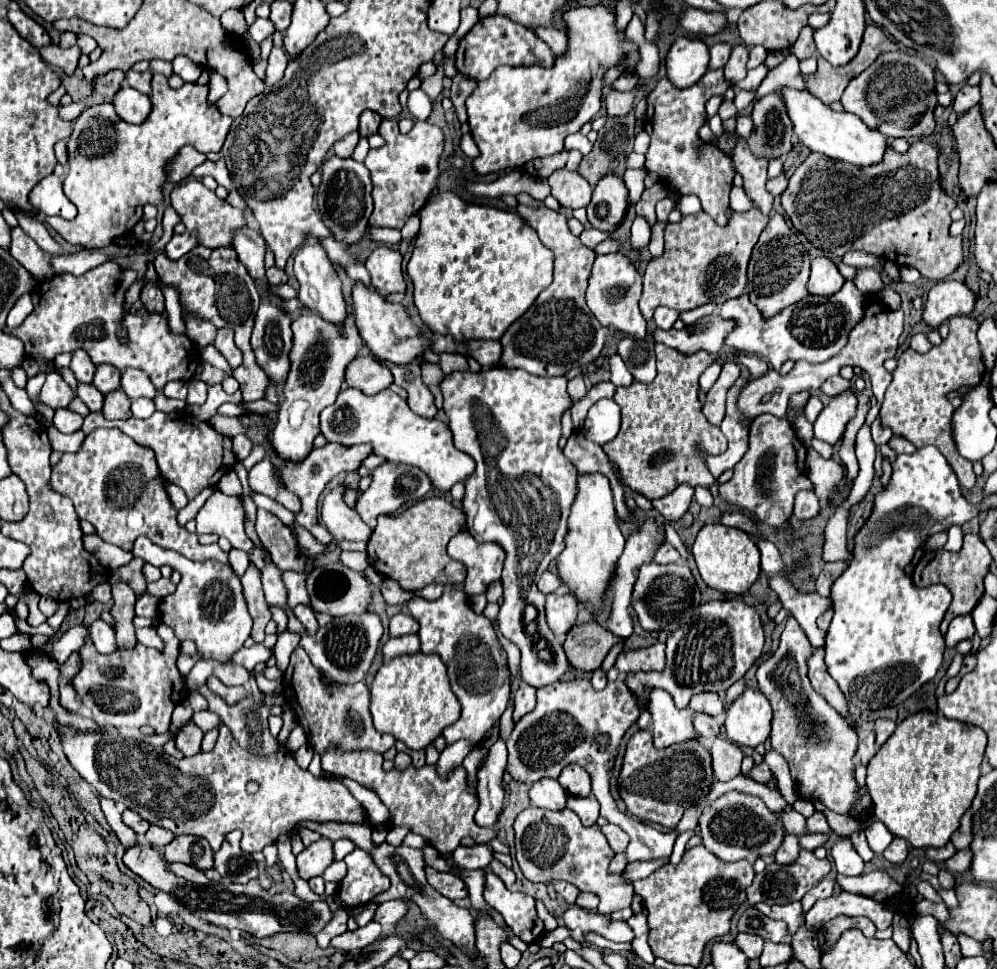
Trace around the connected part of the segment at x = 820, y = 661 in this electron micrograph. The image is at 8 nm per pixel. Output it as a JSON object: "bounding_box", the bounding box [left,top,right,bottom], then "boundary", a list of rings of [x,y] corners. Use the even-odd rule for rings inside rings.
{"bounding_box":[809,648,857,728],"boundary":[[[817,648],[813,652],[813,656],[809,658],[809,680],[813,684],[813,688],[823,696],[827,698],[827,702],[845,718],[845,722],[853,728],[857,728],[855,720],[851,718],[849,714],[849,708],[847,708],[847,698],[843,698],[843,692],[839,690],[837,682],[831,678],[831,674],[827,672],[827,666],[825,666],[825,650],[823,648]]]}

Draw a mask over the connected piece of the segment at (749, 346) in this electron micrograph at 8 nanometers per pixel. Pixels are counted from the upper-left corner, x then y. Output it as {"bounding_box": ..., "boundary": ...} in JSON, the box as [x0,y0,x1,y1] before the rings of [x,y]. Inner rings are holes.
{"bounding_box":[719,282,863,372],"boundary":[[[845,282],[843,288],[833,296],[807,296],[797,304],[783,308],[771,318],[763,318],[759,308],[751,304],[749,296],[725,302],[719,310],[723,320],[733,320],[735,328],[727,334],[725,344],[735,350],[757,354],[771,362],[771,368],[779,372],[787,360],[807,360],[807,362],[825,362],[835,356],[845,344],[851,326],[863,316],[863,294],[855,288],[853,282]]]}

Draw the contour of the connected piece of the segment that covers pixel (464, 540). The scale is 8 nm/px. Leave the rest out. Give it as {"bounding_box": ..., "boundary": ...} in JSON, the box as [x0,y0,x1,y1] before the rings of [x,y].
{"bounding_box":[449,530,505,596],"boundary":[[[463,530],[451,538],[449,556],[467,566],[467,596],[485,592],[491,582],[501,578],[505,550],[495,542],[477,542],[469,530]]]}

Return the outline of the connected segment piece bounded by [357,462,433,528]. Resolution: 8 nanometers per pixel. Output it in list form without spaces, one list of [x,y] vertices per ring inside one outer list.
[[[385,462],[377,470],[373,470],[371,474],[373,474],[373,482],[371,482],[369,490],[361,492],[361,496],[357,500],[357,512],[363,518],[363,522],[369,524],[371,528],[375,526],[375,518],[379,514],[395,514],[401,506],[425,498],[429,494],[429,490],[433,488],[427,474],[423,474],[421,468],[415,468],[415,466],[409,466],[409,464]]]

